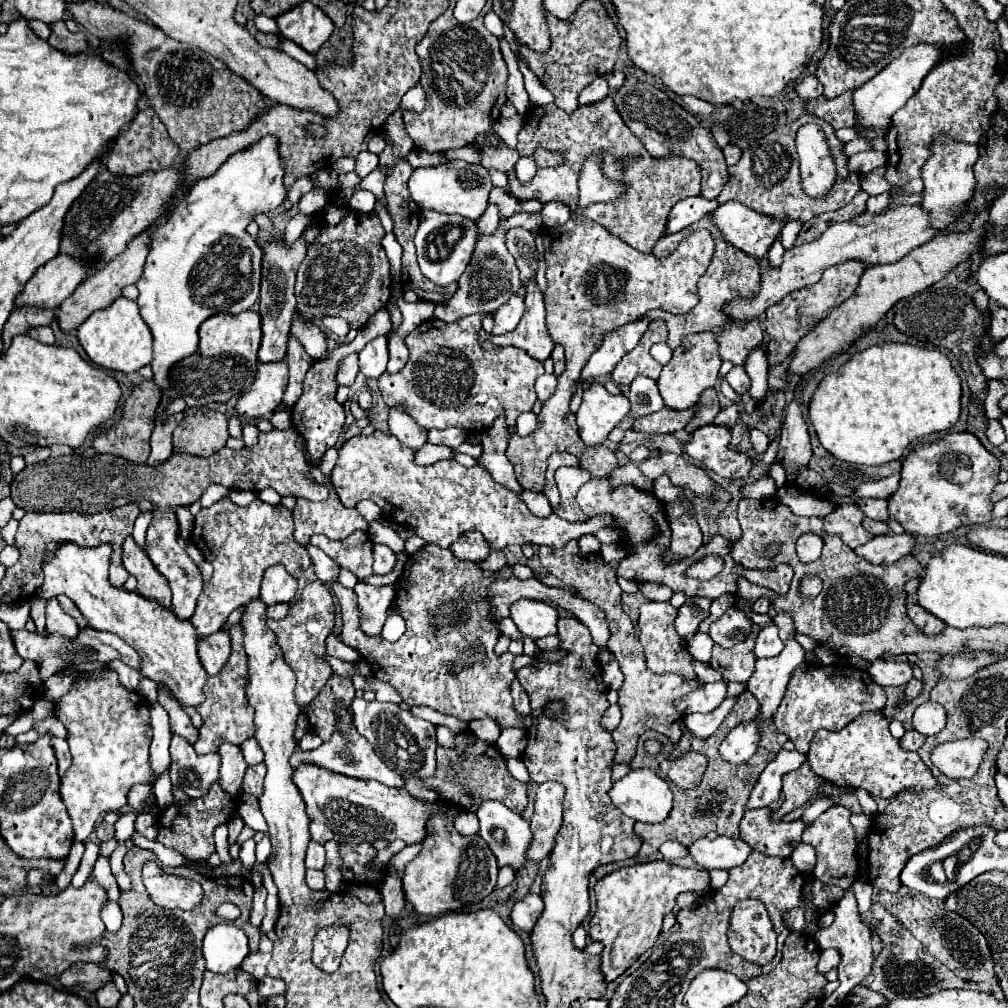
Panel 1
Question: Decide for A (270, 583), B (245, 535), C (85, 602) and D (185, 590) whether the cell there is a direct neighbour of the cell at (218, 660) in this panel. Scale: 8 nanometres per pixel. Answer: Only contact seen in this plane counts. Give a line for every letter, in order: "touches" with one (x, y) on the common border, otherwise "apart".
A: apart
B: touches (211, 633)
C: touches (200, 660)
D: apart

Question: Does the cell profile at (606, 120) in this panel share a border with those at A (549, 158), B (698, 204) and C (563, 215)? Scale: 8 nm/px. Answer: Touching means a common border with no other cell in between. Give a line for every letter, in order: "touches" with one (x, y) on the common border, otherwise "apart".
A: touches (550, 151)
B: touches (675, 205)
C: touches (560, 201)

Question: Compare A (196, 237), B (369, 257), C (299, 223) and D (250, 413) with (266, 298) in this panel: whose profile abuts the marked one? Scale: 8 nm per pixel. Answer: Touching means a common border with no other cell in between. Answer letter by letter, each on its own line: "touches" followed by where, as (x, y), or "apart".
A: touches (261, 273)
B: touches (295, 279)
C: touches (288, 244)
D: touches (273, 361)

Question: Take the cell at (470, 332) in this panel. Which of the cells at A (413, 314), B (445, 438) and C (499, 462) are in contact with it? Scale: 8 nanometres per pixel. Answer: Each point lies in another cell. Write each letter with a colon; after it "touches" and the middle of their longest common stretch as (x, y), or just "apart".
A: touches (418, 326)
B: touches (449, 427)
C: touches (495, 419)

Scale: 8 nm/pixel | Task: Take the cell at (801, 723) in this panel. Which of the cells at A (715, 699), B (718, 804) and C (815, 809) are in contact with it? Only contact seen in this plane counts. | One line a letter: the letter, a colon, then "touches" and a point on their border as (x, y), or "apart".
A: apart
B: touches (778, 729)
C: apart

